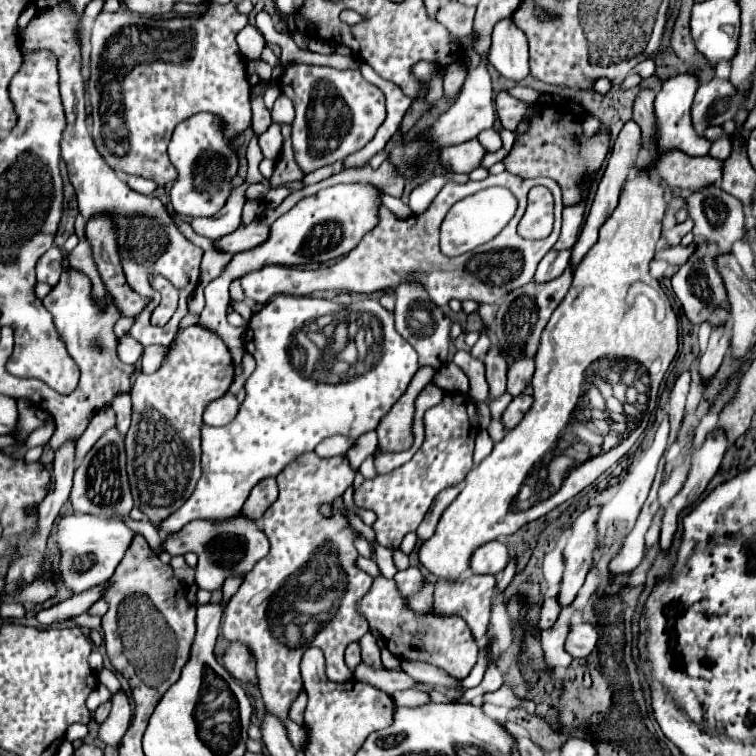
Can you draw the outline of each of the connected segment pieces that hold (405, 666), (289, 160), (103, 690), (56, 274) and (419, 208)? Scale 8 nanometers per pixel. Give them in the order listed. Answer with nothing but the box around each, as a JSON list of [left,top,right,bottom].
[[401,659,460,688],[269,141,303,189],[87,685,111,713],[37,247,63,287],[409,173,469,215]]

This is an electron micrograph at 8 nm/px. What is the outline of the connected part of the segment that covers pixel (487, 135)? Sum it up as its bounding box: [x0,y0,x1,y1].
[477,129,503,153]

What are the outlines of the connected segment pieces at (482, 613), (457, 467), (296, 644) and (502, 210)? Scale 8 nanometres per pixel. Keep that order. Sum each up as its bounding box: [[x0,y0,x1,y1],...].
[[435,575,493,639],[355,393,479,549],[221,453,373,751],[441,187,517,257]]

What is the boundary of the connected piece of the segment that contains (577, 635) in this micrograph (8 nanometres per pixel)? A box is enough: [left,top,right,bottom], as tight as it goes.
[565,621,599,657]

